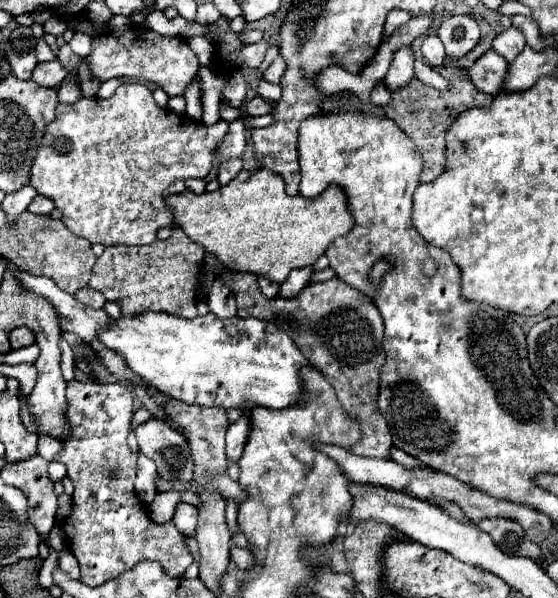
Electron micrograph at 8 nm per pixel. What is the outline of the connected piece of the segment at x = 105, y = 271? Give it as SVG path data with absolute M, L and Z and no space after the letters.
M172 227L172 237L166 241L156 239L144 247L116 245L106 247L96 259L90 287L100 291L106 301L116 301L126 317L136 317L148 311L176 313L178 317L196 317L198 275L204 265L204 249L188 239L180 227Z

